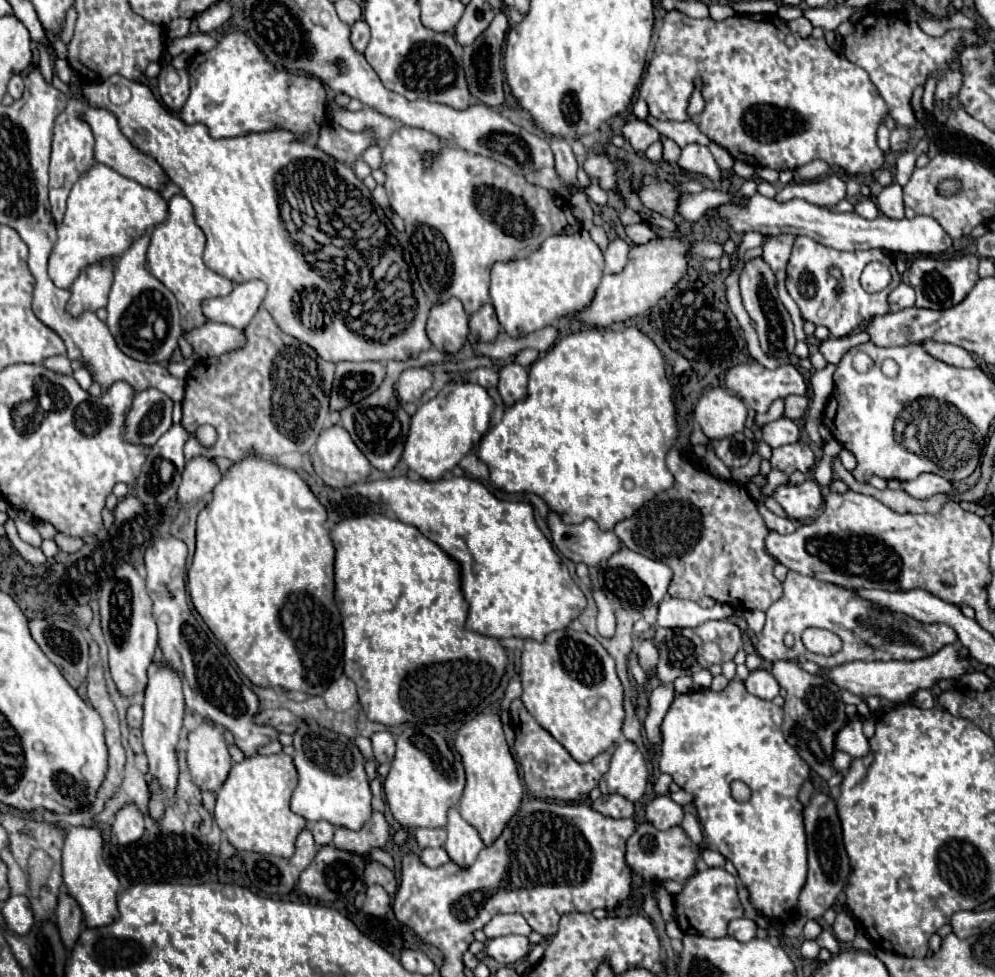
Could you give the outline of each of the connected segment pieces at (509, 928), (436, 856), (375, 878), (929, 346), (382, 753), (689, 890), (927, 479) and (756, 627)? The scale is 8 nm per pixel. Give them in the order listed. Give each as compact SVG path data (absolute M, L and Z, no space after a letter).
M497 914L483 926L483 932L485 932L487 938L497 938L497 936L503 936L503 934L523 934L523 936L527 936L531 932L531 928L521 914Z
M425 848L421 852L421 860L423 860L423 864L435 868L435 866L441 866L441 864L449 862L449 854L447 854L445 848Z
M369 864L369 868L365 868L365 884L371 886L371 884L381 884L389 896L395 896L397 892L397 878L395 874L381 866L381 864Z
M927 340L923 344L923 348L937 360L945 362L945 364L951 364L951 366L959 366L959 368L973 368L977 366L975 360L971 358L971 354L959 346L953 346L953 344L941 344L941 342L933 342L933 340Z
M377 732L371 736L373 754L375 754L377 762L391 762L393 760L393 752L395 752L393 740L395 738L389 732Z
M707 868L691 876L683 884L683 890L673 896L673 904L677 908L677 918L683 920L683 912L685 912L689 926L705 938L723 938L727 934L727 924L733 918L741 918L745 912L737 896L735 878L723 868Z
M921 474L915 480L903 482L903 490L913 498L929 498L935 494L951 494L953 484L937 474Z
M761 610L745 612L745 614L743 614L743 618L747 620L749 630L753 630L755 634L757 634L757 632L761 632L761 630L763 630L763 626L765 626L765 612L761 612Z

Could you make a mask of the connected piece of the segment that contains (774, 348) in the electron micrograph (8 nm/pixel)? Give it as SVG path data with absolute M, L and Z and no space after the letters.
M761 256L751 258L751 260L745 262L743 272L739 276L739 288L741 288L743 306L745 306L747 314L751 316L751 320L755 322L763 352L771 358L781 358L783 354L791 356L793 348L795 348L795 342L797 342L795 334L793 334L793 322L791 322L791 316L789 316L787 308L779 300L775 272L771 270L771 266Z

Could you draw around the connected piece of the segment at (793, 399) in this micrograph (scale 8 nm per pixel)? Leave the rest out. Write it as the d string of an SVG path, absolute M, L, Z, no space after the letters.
M787 396L783 416L791 418L791 420L797 420L807 412L807 404L809 404L809 400L805 396Z

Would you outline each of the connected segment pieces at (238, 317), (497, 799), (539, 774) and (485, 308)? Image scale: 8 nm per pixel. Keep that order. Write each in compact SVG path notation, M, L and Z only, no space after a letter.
M261 280L235 284L233 292L223 298L209 298L203 302L203 314L211 322L223 322L235 328L247 328L263 304L267 286Z
M481 712L475 718L467 720L457 732L455 750L461 754L467 776L459 812L469 824L479 830L483 842L491 844L501 834L501 828L509 822L509 816L517 812L523 798L523 784L517 774L517 764L505 742L501 718L493 712Z
M513 700L509 712L511 712L511 726L517 734L515 752L517 752L517 760L519 760L521 768L523 768L523 780L525 780L527 792L533 798L541 798L541 800L557 798L557 800L565 800L565 802L585 802L589 798L589 792L599 784L601 776L609 770L611 754L601 752L591 762L579 764L547 730L543 730L535 722L535 718L525 710L521 700Z
M483 304L475 314L469 316L469 330L475 336L475 340L495 340L501 326L495 314L493 304Z

